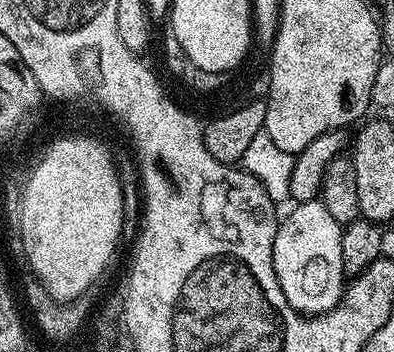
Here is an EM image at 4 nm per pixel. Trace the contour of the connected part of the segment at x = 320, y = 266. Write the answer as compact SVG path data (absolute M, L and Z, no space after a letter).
M320 200L291 207L288 219L281 221L274 236L274 272L286 300L300 314L324 314L340 303L346 289L342 268L342 227Z

